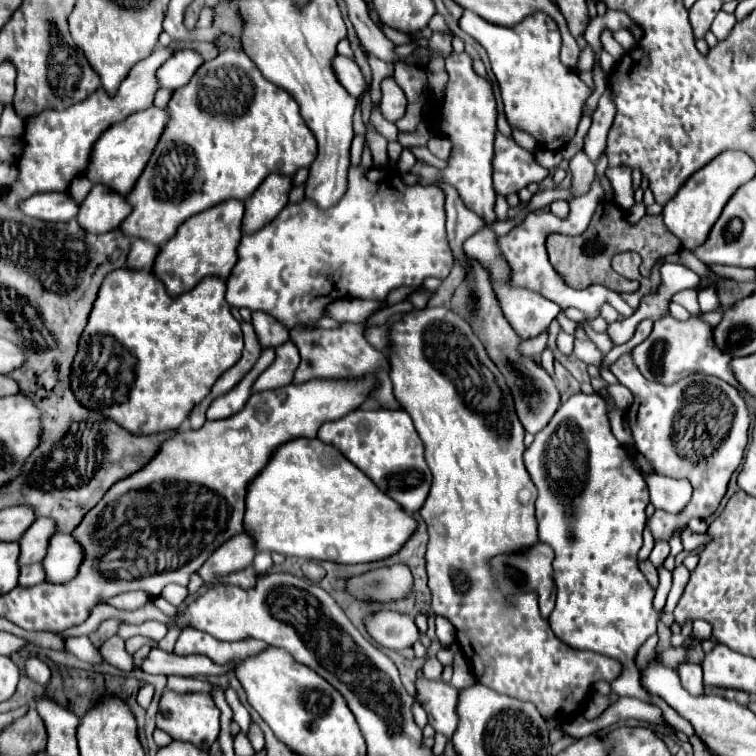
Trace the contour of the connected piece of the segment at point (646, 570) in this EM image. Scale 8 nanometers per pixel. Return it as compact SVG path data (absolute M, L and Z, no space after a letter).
M650 559L640 561L640 563L638 563L638 569L644 573L644 577L648 579L648 583L652 585L652 589L656 589L656 587L658 587L658 571L656 571L656 567L650 563Z

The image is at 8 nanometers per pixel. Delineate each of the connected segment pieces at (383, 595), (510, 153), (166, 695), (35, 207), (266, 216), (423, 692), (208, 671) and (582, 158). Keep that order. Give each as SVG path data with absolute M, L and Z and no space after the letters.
M390 565L350 577L346 581L346 591L362 601L394 603L410 595L412 581L414 577L408 565Z
M500 131L494 143L493 187L498 195L508 197L520 191L528 183L538 183L548 175L548 169L534 161L534 155L524 151L514 143L514 139L504 137Z
M164 691L160 699L160 711L156 715L156 725L166 731L176 741L188 741L198 749L208 751L220 733L220 711L214 705L212 697L206 693L176 693Z
M68 191L64 193L36 193L28 201L20 203L22 213L28 217L36 217L40 221L68 221L78 213L78 203L72 199Z
M272 173L254 193L244 201L244 219L242 219L242 233L254 233L268 225L288 201L288 191L292 189L292 179Z
M418 677L416 691L418 701L428 713L428 723L436 729L436 733L444 733L450 739L460 721L456 713L458 689L444 681L430 681L426 677Z
M152 649L142 663L142 671L150 675L182 675L182 677L206 677L234 673L234 663L218 665L206 655L176 655L162 649Z
M584 151L576 153L574 159L570 161L570 173L572 173L572 185L570 185L572 195L580 197L588 193L596 175L594 175L594 163L584 155Z

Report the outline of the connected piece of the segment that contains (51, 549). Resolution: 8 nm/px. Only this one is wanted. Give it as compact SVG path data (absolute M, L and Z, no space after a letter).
M52 535L46 547L46 555L42 559L42 569L46 573L46 581L50 583L66 583L70 581L80 567L82 549L72 535Z

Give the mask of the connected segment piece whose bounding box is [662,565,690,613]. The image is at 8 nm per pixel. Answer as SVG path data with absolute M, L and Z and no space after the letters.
M678 565L672 573L672 591L668 595L668 601L666 601L666 607L662 613L674 613L674 607L678 605L682 593L684 593L684 587L688 583L688 577L690 577L690 571L684 567L684 565Z

